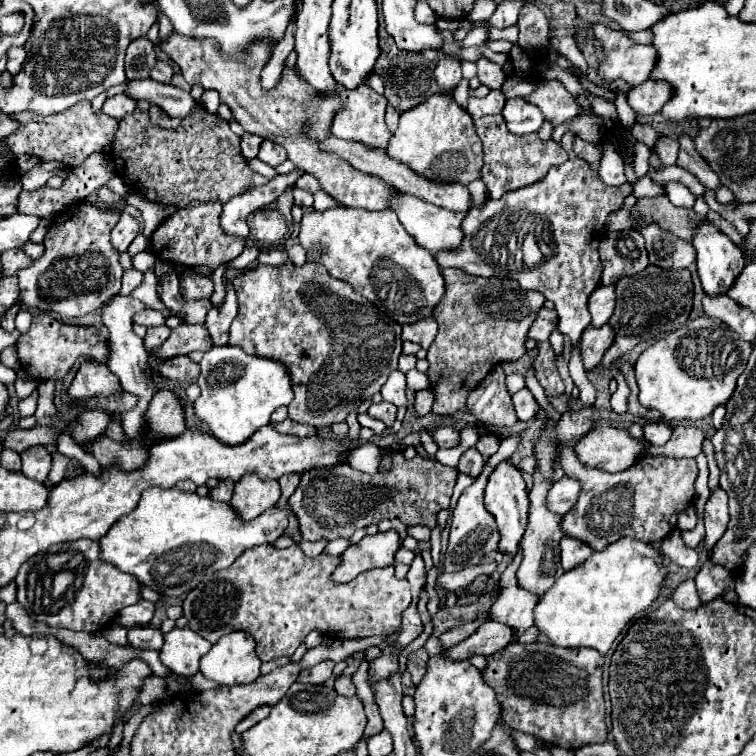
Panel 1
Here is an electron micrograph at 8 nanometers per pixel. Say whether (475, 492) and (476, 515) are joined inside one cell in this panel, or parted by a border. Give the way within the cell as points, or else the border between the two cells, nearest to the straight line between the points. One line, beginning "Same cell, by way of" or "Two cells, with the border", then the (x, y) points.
Same cell, by way of (472, 503)

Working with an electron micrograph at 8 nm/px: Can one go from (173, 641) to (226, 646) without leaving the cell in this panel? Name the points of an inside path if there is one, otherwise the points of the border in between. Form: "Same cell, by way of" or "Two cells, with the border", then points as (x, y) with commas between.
Two cells, with the border (199, 671), (200, 658), (204, 656), (204, 654), (207, 654), (213, 645)

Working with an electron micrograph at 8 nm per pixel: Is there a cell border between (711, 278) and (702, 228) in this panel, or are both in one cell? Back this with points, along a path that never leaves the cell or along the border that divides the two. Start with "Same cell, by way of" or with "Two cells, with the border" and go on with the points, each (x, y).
Same cell, by way of (707, 275)

